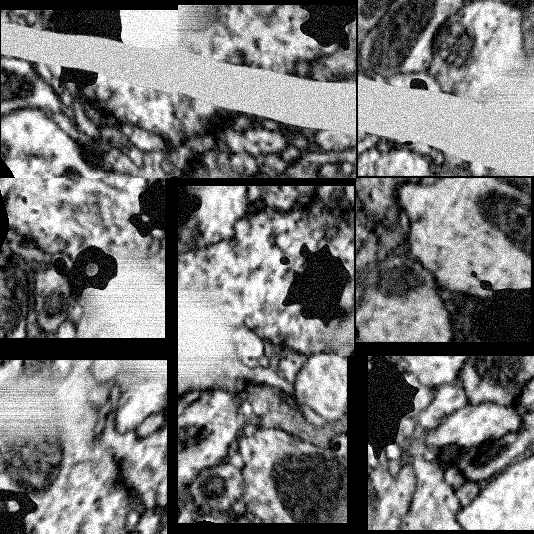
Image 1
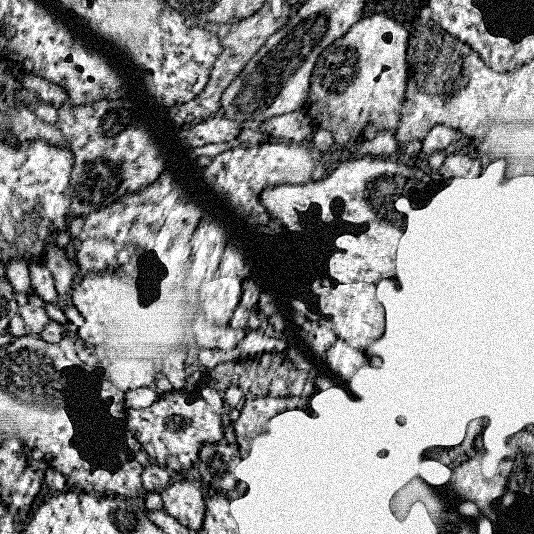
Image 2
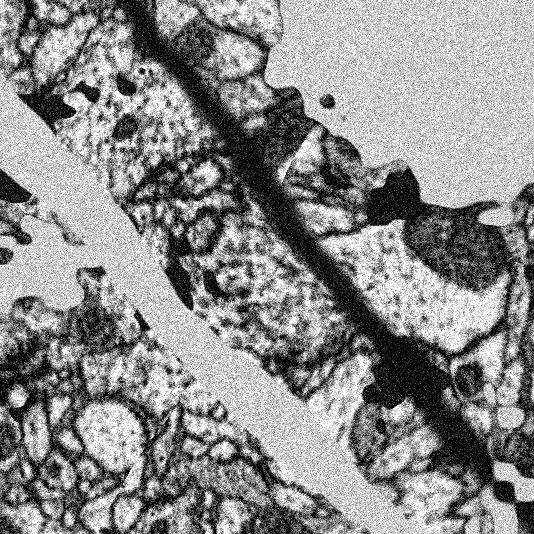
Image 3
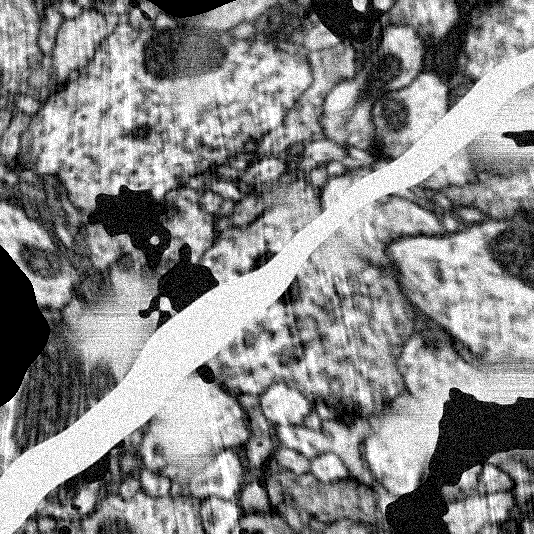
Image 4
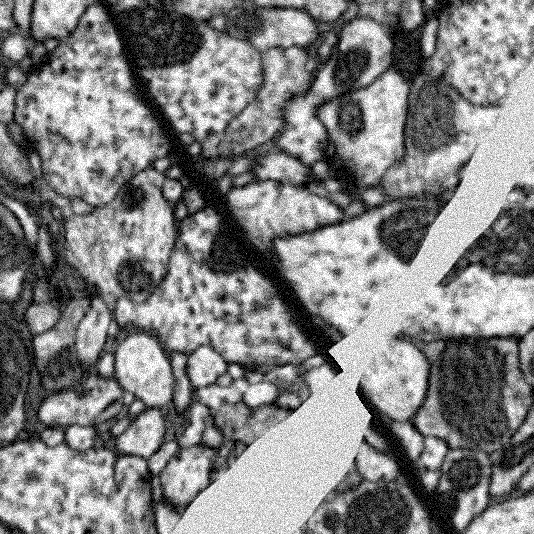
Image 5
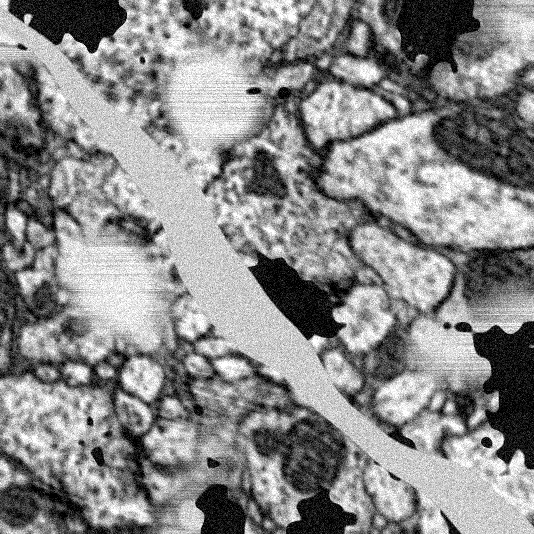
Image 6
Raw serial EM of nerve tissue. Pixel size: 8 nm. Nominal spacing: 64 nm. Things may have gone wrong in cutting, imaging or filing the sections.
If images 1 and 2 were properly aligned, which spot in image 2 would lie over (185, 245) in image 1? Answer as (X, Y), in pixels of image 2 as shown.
(100, 196)

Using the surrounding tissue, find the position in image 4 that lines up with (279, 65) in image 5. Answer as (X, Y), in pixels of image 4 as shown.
(327, 62)

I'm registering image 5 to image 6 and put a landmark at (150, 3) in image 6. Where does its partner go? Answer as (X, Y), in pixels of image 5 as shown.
(116, 79)

